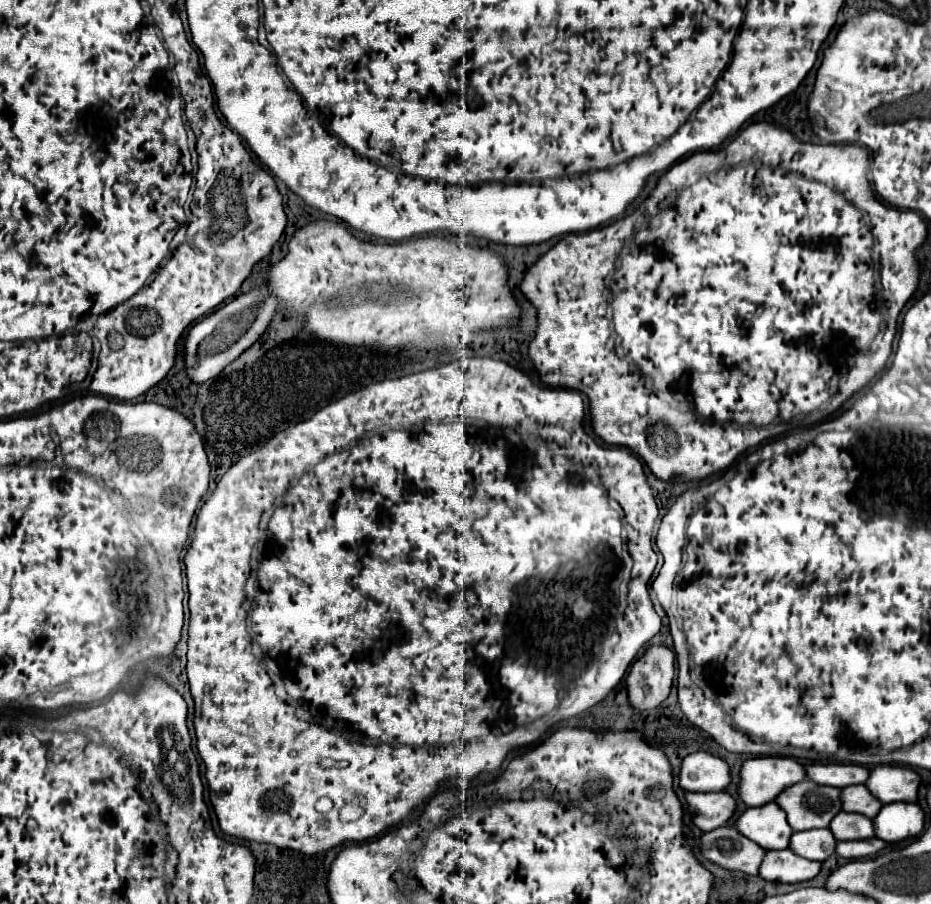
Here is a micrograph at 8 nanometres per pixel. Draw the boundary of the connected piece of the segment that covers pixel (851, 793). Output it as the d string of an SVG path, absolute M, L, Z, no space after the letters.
M850 785L842 791L842 809L848 813L862 813L874 819L880 807L882 803L868 791L866 785Z

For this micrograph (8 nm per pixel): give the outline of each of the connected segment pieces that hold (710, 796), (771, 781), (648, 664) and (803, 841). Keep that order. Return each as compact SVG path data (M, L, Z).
M686 793L686 801L694 813L694 825L702 831L712 831L730 821L736 811L736 799L726 793Z
M752 757L752 759L744 761L740 777L742 777L742 781L740 781L740 799L748 807L760 807L764 803L774 801L778 797L778 793L782 793L790 785L806 779L806 769L804 769L804 765L800 765L792 757Z
M652 645L632 665L626 685L634 709L654 709L670 693L674 679L674 651L666 645Z
M810 829L802 833L794 833L790 841L790 849L812 861L826 861L834 853L836 843L838 841L830 829Z

